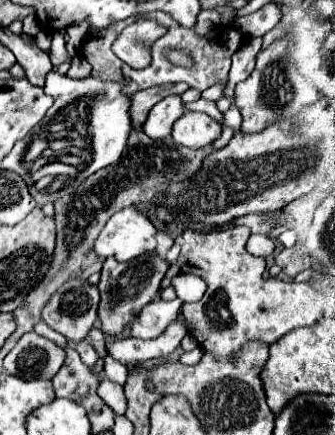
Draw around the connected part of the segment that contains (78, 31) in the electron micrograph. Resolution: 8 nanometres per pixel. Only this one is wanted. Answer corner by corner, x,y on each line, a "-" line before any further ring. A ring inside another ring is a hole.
82,21
81,23
75,23
69,26
67,30
68,39
66,42
66,49
71,56
74,56
78,52
78,48
81,44
81,40
89,29
89,22

